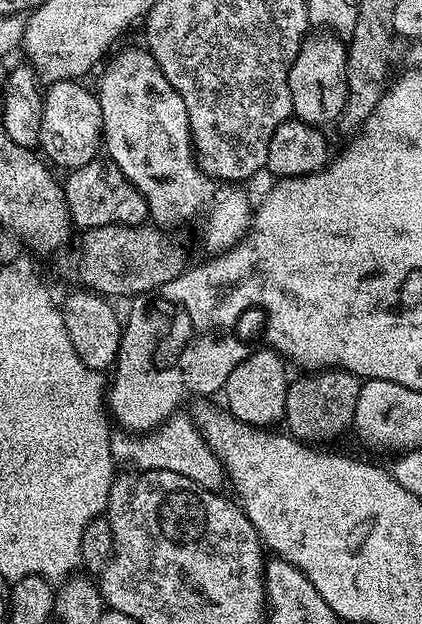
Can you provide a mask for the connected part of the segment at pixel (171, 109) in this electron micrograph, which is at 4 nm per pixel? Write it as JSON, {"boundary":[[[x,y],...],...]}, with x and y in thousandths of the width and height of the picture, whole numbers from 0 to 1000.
{"boundary":[[[348,77],[294,79],[287,85],[273,85],[254,93],[244,106],[246,119],[237,123],[237,143],[232,141],[246,205],[242,239],[254,256],[275,263],[289,280],[299,280],[308,293],[318,293],[336,319],[346,319],[353,349],[372,362],[436,361],[462,348],[483,346],[483,356],[474,361],[474,380],[495,399],[491,404],[509,409],[552,399],[597,365],[600,324],[588,324],[588,316],[569,304],[576,301],[566,295],[524,293],[519,288],[512,292],[502,285],[509,282],[476,271],[455,237],[455,212],[441,184],[441,165],[431,165],[431,152],[412,146],[412,139]]]}

